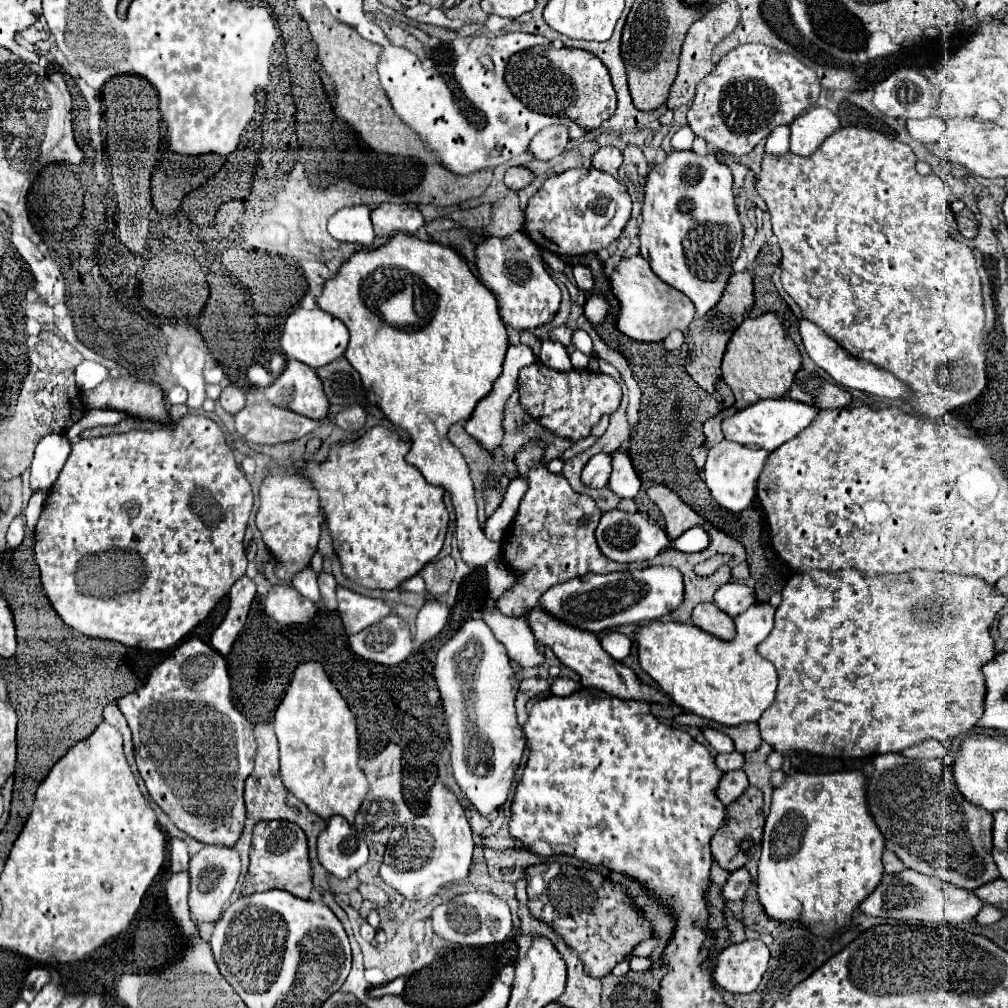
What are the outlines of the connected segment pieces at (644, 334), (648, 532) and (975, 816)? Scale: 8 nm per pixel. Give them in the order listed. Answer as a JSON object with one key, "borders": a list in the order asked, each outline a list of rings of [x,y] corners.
{"borders":[[[[642,256],[624,258],[616,268],[616,272],[610,276],[610,280],[612,290],[620,300],[618,330],[634,340],[660,342],[672,330],[686,330],[694,318],[692,302],[678,290],[672,290],[672,286],[664,286],[664,282],[660,282],[660,278],[652,274],[652,268]]],[[[618,508],[602,514],[600,524],[596,528],[596,540],[606,558],[610,558],[614,562],[624,562],[624,564],[630,564],[636,560],[650,560],[668,544],[666,532],[660,526],[650,524],[646,514],[640,514],[640,512],[630,514],[630,512],[618,510]]],[[[880,754],[874,758],[874,772],[868,780],[868,804],[878,828],[886,838],[886,848],[898,854],[906,868],[918,870],[926,876],[936,876],[964,890],[976,890],[986,882],[996,880],[996,864],[992,860],[992,814],[972,806],[956,790],[952,778],[952,756],[918,760],[902,754]]]]}

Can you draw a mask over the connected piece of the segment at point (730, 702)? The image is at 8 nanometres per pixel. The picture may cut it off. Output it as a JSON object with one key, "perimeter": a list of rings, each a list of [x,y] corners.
{"perimeter":[[[754,602],[746,612],[734,618],[738,634],[730,642],[706,634],[694,624],[660,620],[642,624],[634,632],[640,668],[686,712],[724,726],[758,722],[762,712],[774,702],[778,684],[774,664],[756,652],[756,646],[774,626],[774,612],[772,604]]]}

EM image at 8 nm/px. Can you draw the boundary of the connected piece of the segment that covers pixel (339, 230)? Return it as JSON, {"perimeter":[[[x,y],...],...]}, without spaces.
{"perimeter":[[[350,206],[338,210],[328,222],[328,232],[340,242],[352,242],[366,248],[372,246],[376,238],[368,206]]]}

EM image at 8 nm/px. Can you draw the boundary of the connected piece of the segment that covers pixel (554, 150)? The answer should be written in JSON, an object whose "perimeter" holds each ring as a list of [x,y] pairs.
{"perimeter":[[[554,124],[554,126],[544,128],[532,138],[530,150],[538,160],[550,160],[564,152],[568,140],[570,140],[568,128],[564,124]]]}

